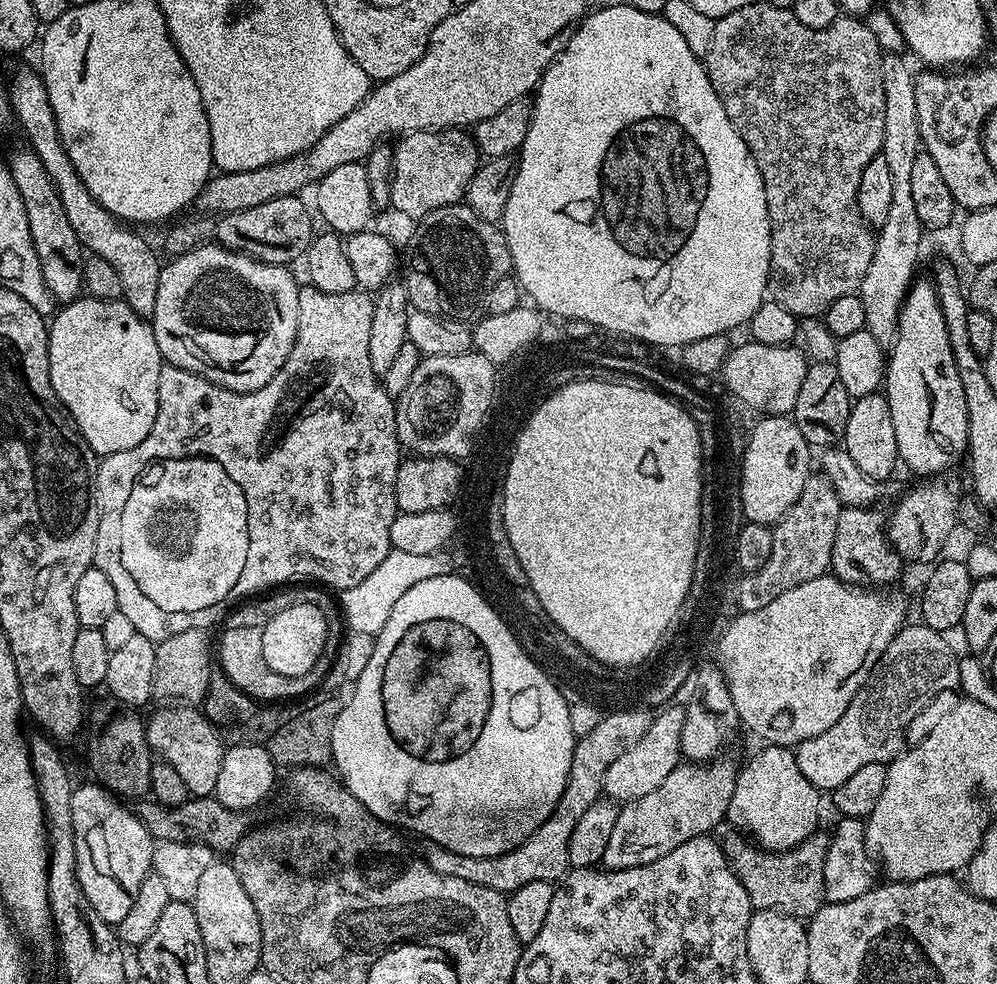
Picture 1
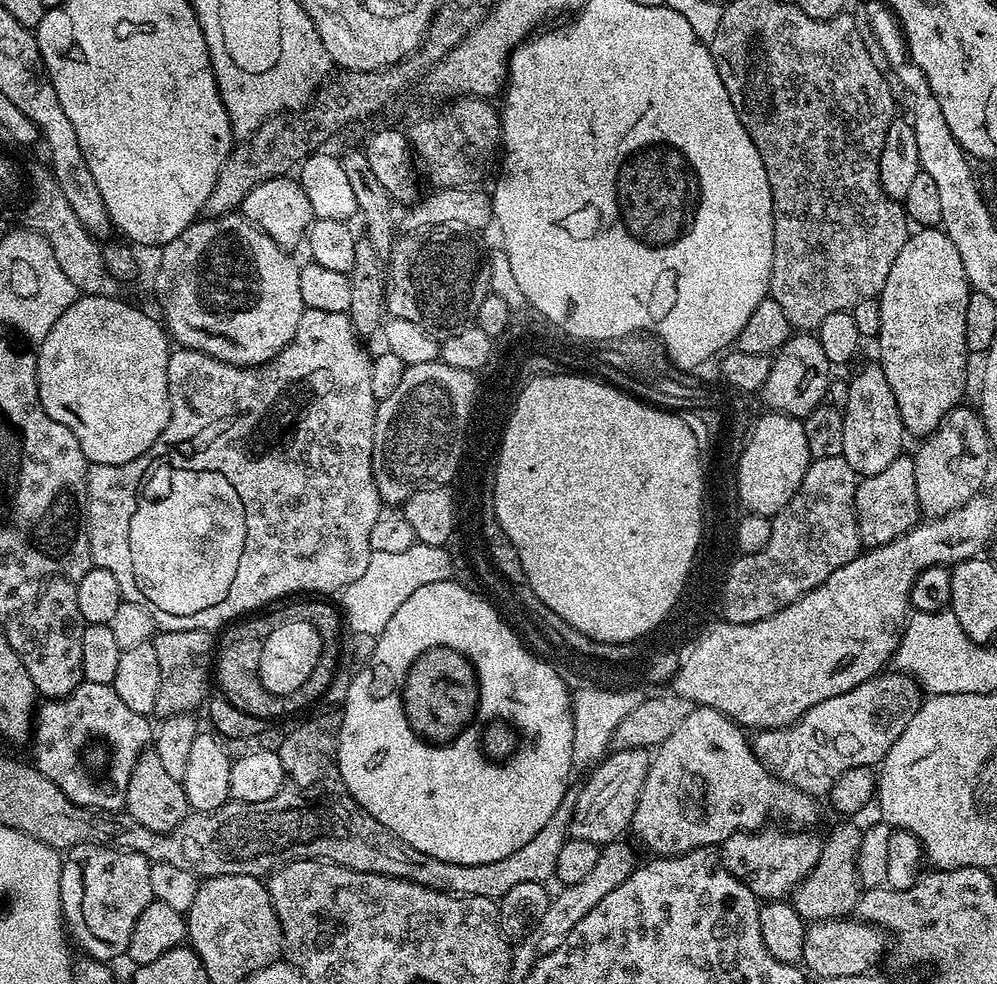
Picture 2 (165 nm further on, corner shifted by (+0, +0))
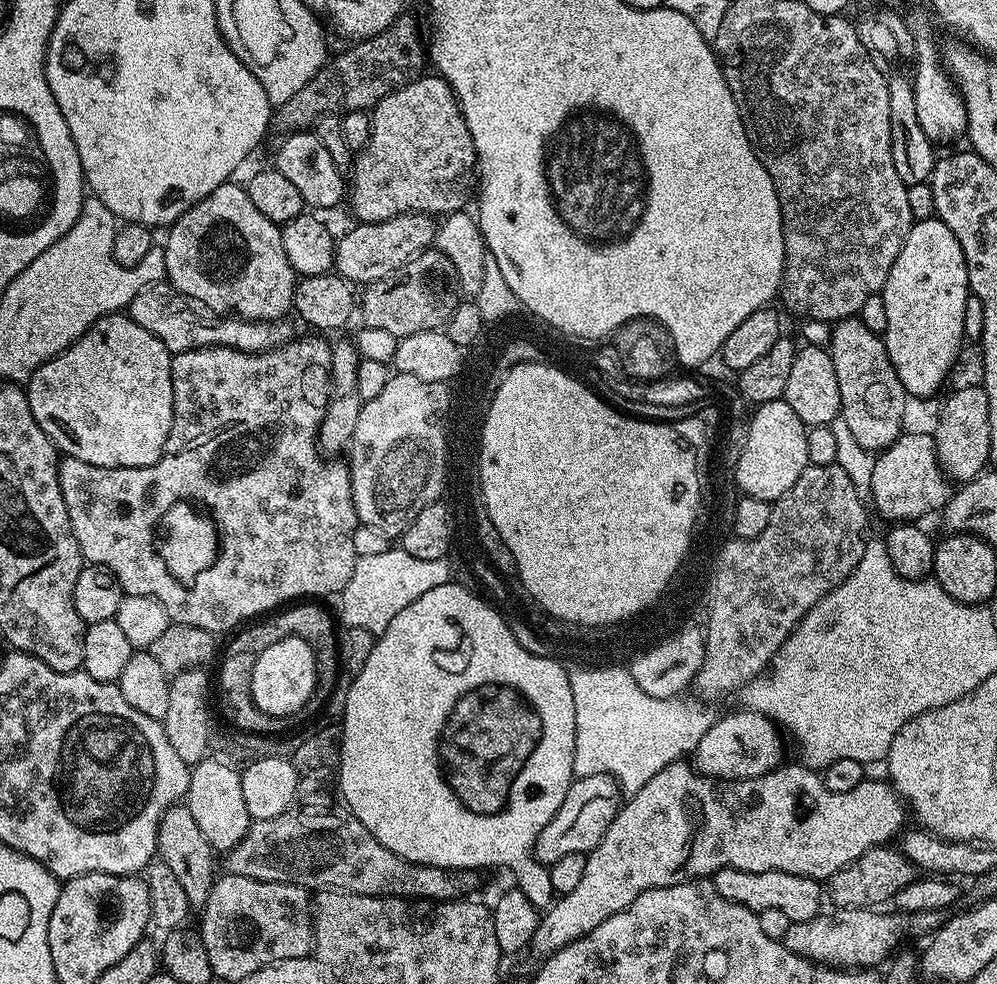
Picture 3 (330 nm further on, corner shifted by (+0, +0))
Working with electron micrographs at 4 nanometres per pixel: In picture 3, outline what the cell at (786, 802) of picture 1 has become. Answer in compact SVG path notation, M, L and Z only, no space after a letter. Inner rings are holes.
M723 868L710 877L712 885L730 902L738 902L742 906L749 908L751 912L759 914L762 910L782 910L786 918L790 918L794 924L813 920L822 912L820 907L820 896L822 900L822 884L819 880L811 880L809 876L799 876L798 874L786 874L785 872L747 872L737 868Z

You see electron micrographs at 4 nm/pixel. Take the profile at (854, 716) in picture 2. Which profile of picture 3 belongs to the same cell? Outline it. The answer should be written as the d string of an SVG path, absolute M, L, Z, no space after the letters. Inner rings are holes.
M739 711L732 712L729 716L722 717L721 720L720 717L713 719L710 730L706 730L706 734L702 734L702 742L698 742L694 753L696 771L701 772L704 776L711 776L717 782L721 780L753 780L756 776L764 776L768 772L773 772L786 760L784 757L785 737L774 721L760 712Z

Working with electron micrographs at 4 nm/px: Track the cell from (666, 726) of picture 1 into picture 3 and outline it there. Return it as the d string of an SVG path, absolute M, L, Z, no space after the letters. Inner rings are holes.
M594 774L573 779L570 790L566 790L566 798L562 798L562 806L558 806L558 814L542 826L542 834L536 839L535 857L545 866L551 866L562 858L562 854L578 854L591 852L606 834L610 822L618 814L622 803L620 784L613 776Z

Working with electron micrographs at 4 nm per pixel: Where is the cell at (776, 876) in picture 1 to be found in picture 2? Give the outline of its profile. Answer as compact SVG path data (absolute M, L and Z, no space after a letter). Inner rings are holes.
M844 818L823 837L822 854L818 862L801 884L796 885L790 893L790 903L805 922L817 920L838 920L855 913L856 903L860 901L862 885L856 874L858 846L862 842L861 825Z

